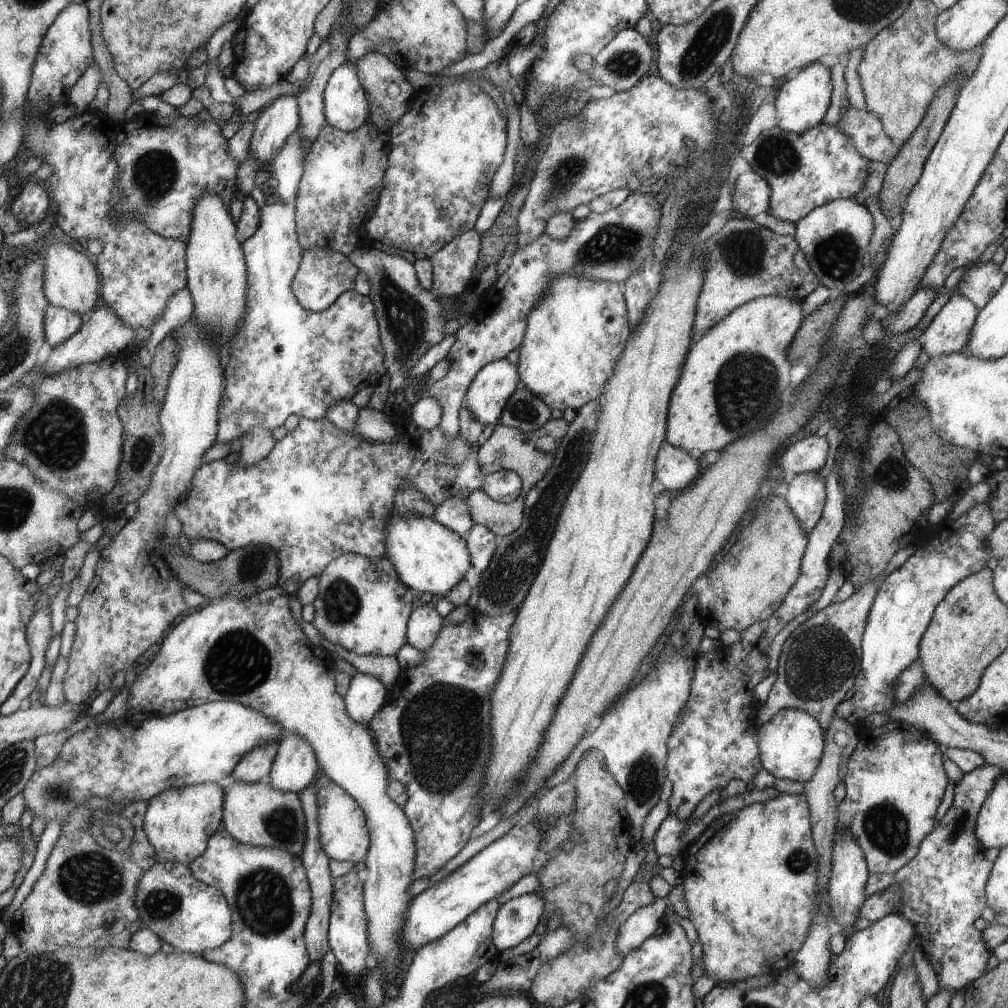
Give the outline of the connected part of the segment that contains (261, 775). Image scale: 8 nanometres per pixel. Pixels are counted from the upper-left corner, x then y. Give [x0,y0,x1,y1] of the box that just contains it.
[231,743,278,783]

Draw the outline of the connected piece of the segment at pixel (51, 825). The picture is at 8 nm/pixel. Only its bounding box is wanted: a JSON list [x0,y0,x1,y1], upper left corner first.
[3,819,62,924]

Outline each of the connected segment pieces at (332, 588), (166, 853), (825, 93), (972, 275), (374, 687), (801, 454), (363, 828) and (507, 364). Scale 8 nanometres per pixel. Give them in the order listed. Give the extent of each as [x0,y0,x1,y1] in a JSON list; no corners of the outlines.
[[311,553,420,656],[143,783,226,866],[775,60,832,134],[957,258,1005,309],[343,671,389,723],[776,435,828,475],[316,773,370,867],[465,357,519,426]]

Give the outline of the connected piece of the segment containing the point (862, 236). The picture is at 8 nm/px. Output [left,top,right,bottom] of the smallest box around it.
[796,197,875,293]

